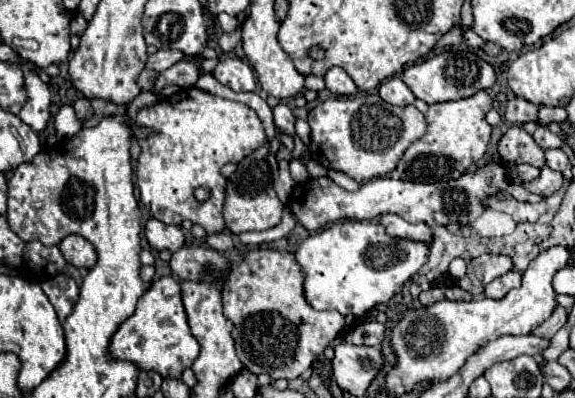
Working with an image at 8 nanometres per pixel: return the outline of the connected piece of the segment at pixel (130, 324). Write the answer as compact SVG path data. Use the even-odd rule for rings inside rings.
M164 276L162 280L154 282L138 300L134 316L130 316L112 336L108 352L118 360L136 362L140 370L156 370L162 374L162 378L180 378L182 370L190 368L200 352L196 338L190 334L180 294L182 288L178 278Z

